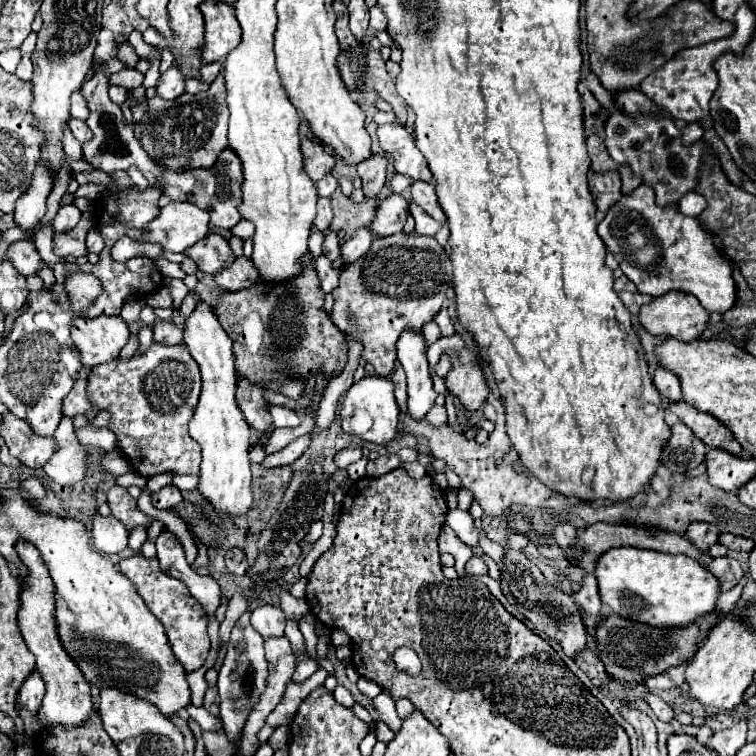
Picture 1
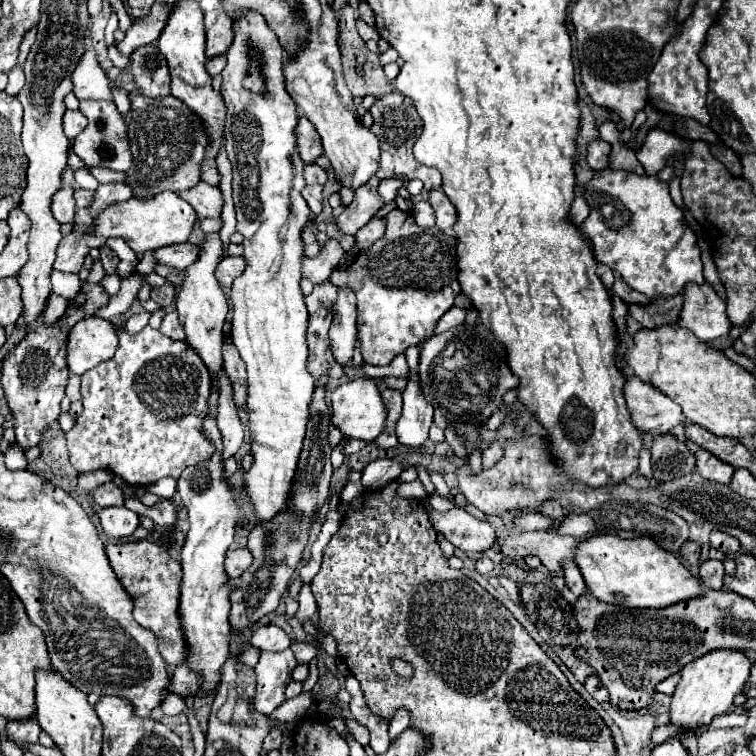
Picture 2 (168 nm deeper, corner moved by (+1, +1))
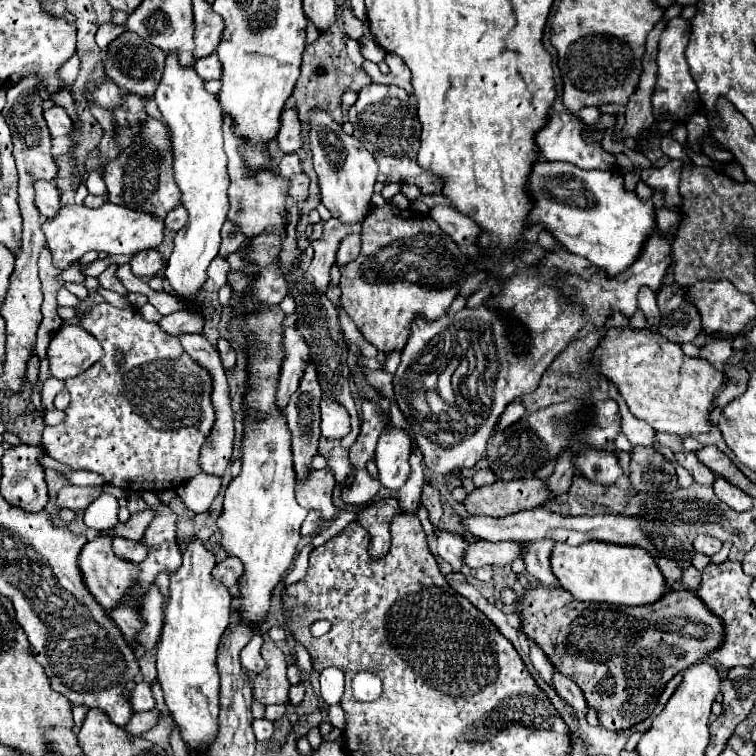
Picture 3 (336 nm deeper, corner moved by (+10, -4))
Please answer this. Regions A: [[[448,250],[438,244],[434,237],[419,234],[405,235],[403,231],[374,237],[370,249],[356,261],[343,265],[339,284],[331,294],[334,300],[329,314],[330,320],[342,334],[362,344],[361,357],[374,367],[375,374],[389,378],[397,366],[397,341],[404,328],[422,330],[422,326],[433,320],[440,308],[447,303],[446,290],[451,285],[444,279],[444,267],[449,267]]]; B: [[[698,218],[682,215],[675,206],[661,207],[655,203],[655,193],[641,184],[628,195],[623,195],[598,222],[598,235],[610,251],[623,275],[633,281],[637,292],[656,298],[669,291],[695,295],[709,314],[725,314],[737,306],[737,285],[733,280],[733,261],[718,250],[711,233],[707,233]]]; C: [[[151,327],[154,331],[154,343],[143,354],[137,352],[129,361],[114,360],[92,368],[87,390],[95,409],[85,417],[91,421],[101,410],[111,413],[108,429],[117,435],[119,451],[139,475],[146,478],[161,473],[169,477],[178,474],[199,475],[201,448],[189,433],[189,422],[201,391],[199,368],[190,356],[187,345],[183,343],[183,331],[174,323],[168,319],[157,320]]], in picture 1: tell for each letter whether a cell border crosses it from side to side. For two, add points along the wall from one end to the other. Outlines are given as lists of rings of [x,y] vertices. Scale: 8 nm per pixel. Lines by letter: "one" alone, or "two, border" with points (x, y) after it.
A: one
B: one
C: two, border (182, 342), (171, 345), (154, 343)

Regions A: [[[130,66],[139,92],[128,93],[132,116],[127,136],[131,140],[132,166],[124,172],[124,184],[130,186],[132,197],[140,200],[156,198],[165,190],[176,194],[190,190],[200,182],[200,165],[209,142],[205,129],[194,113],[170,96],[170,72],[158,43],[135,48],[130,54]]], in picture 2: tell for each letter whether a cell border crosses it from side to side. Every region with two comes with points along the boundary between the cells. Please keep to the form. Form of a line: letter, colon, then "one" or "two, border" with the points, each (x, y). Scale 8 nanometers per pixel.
A: two, border (139, 92), (150, 97), (169, 95)

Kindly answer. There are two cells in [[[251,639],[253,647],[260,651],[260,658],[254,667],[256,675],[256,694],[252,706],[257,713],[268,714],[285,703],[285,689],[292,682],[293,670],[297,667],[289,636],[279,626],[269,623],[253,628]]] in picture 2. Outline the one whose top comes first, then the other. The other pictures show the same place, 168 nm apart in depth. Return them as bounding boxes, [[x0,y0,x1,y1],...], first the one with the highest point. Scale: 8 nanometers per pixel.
[[249,623,292,652],[252,648,297,714]]

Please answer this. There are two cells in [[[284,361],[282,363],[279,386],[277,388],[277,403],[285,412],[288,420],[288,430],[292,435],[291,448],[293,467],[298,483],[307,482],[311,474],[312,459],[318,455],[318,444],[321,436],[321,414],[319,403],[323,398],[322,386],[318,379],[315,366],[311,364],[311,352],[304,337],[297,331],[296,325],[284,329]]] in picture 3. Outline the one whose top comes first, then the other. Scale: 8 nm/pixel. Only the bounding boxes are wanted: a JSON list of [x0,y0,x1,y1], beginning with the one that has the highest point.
[[276,324,311,408],[285,364,323,483]]

